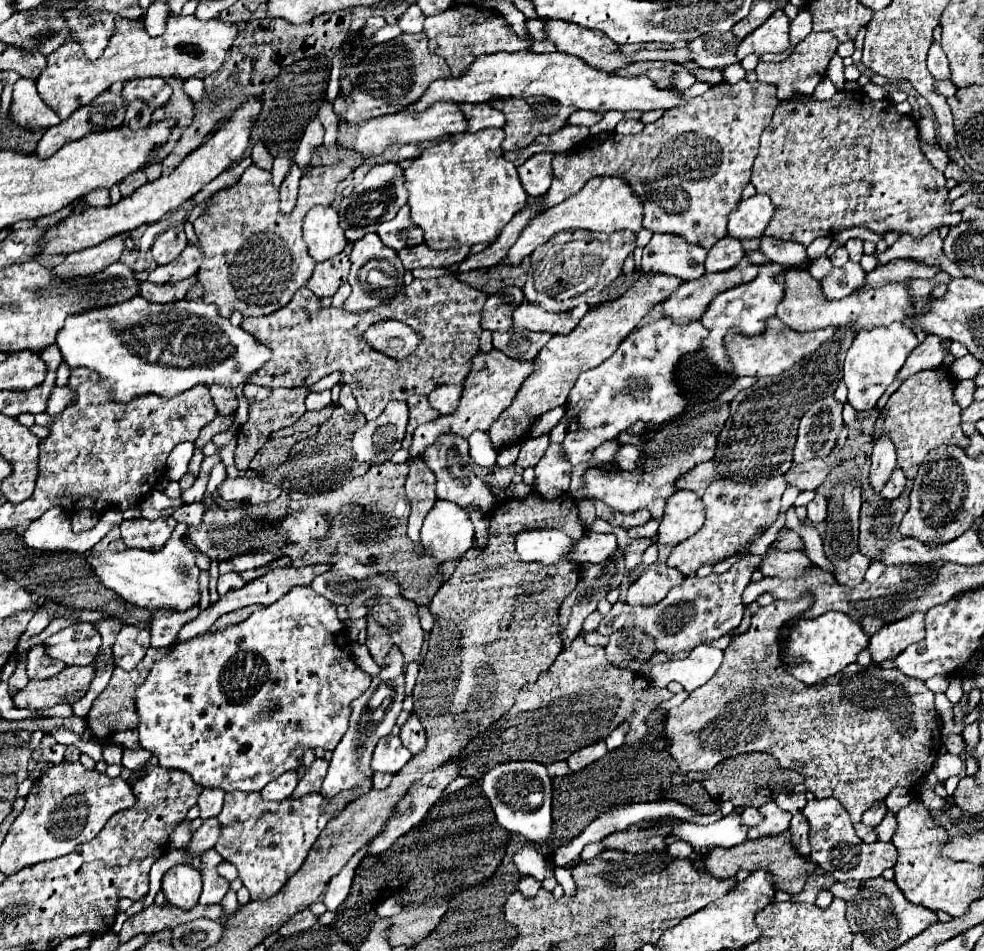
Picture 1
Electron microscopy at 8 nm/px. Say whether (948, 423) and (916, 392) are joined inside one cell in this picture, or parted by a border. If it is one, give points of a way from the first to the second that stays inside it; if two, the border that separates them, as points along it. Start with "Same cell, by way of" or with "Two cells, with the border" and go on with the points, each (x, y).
Same cell, by way of (925, 414)

